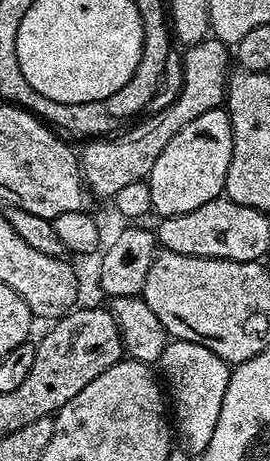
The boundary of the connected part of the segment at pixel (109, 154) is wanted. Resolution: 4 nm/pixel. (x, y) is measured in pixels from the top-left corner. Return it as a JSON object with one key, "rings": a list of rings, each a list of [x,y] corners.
{"rings":[[[209,37],[201,43],[191,44],[185,51],[188,52],[182,60],[184,80],[173,103],[161,106],[161,111],[153,110],[147,117],[133,122],[127,129],[111,137],[101,137],[83,144],[84,152],[81,150],[78,155],[80,169],[93,196],[111,197],[125,185],[134,185],[134,181],[139,179],[147,180],[150,169],[154,169],[154,161],[158,161],[158,153],[170,145],[170,140],[177,133],[182,133],[182,129],[186,129],[194,117],[202,117],[202,113],[210,113],[210,109],[225,102],[230,78],[229,48],[219,39]]]}

